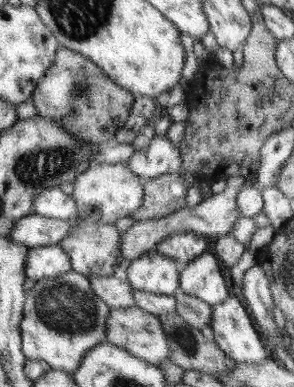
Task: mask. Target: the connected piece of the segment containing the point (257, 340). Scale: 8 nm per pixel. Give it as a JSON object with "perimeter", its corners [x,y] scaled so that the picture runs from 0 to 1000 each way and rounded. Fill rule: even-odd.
{"perimeter":[[[813,760],[721,793],[711,845],[745,902],[793,933],[888,938],[908,930],[901,889],[833,788],[816,780]]]}

